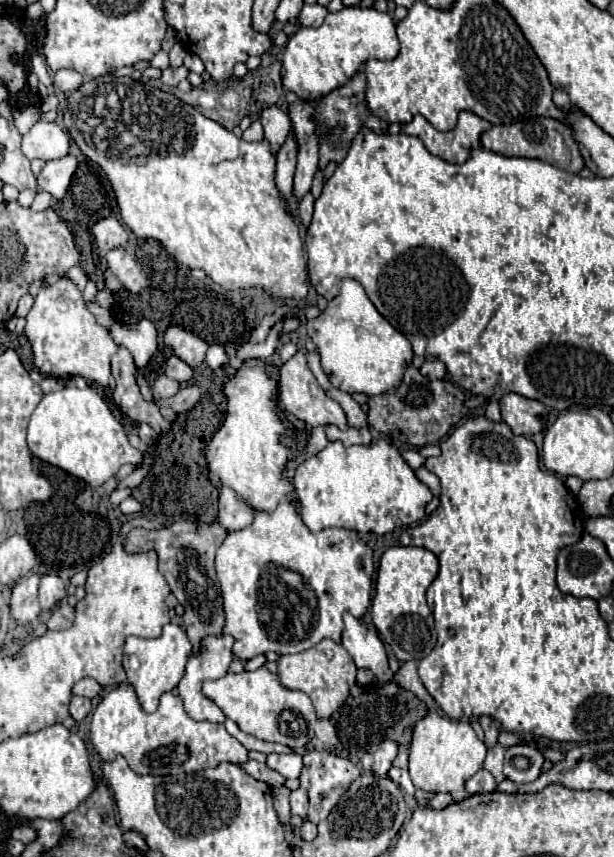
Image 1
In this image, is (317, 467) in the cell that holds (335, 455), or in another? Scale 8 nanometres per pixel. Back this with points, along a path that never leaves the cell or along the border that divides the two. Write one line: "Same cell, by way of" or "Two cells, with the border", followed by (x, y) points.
Same cell, by way of (329, 467)

